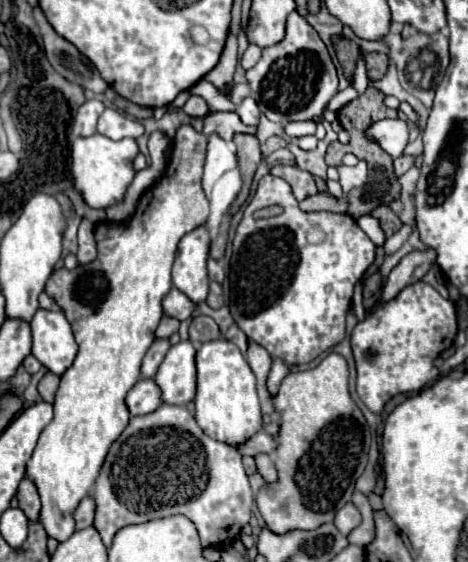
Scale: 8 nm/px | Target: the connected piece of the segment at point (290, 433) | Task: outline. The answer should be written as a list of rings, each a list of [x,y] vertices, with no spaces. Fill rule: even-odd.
[[[329,353],[315,369],[289,373],[273,397],[273,407],[281,419],[277,447],[273,451],[277,479],[273,483],[265,483],[257,493],[257,507],[273,533],[287,533],[289,529],[317,529],[319,525],[333,521],[337,509],[351,501],[355,481],[367,465],[367,447],[365,417],[349,395],[347,379],[349,371],[345,359],[337,353]]]

